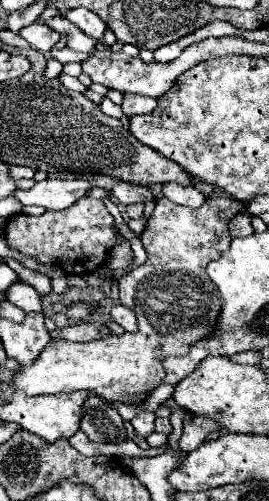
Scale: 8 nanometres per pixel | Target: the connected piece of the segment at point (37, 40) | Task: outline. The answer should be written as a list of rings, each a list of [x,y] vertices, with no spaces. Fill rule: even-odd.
[[[32,23],[24,29],[20,29],[20,37],[24,37],[32,49],[42,51],[42,53],[50,51],[60,39],[60,35],[56,31],[52,31],[46,25],[40,25],[40,23]]]

